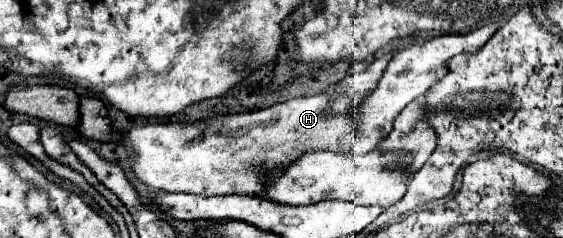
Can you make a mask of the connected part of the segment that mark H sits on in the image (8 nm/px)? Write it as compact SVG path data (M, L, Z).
M493 23L467 35L443 35L425 43L409 45L389 61L377 87L365 97L365 101L345 115L331 113L333 95L325 91L251 113L215 117L215 123L223 123L223 127L211 127L211 131L199 131L199 123L157 123L133 127L125 137L131 171L141 183L161 191L195 193L205 197L231 193L249 195L251 191L259 191L259 179L255 179L255 167L259 167L259 163L287 163L287 159L295 159L295 155L301 155L303 151L365 155L387 137L395 115L445 75L447 59L457 53L475 53L499 29L499 25L501 23Z

